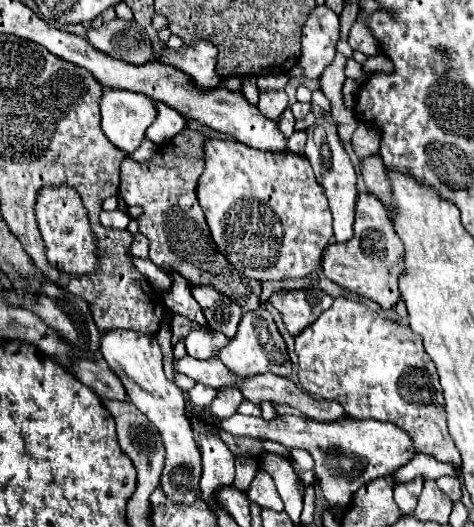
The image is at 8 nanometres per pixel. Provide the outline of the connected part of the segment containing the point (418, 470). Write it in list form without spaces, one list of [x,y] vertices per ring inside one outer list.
[[[417,454],[413,462],[407,462],[401,470],[393,474],[395,484],[399,482],[409,482],[413,478],[423,478],[423,480],[437,480],[439,476],[455,476],[455,468],[451,464],[437,462],[435,458],[427,454]]]

